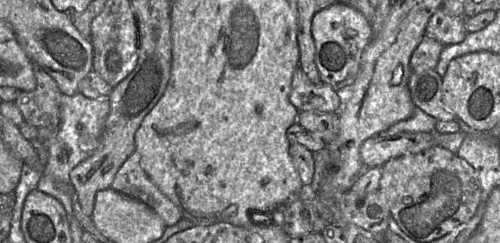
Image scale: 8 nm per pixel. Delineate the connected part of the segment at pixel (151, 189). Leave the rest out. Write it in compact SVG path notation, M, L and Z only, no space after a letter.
M134 151L116 173L111 188L147 204L162 218L166 227L176 224L183 217L182 212L153 183L140 161L141 155Z

